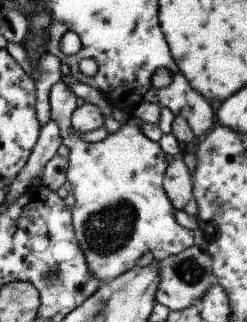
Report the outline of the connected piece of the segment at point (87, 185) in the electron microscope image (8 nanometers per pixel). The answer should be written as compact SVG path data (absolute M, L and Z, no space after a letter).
M66 82L50 89L52 100L51 120L58 122L63 133L63 144L69 149L69 172L67 180L73 186L75 198L73 224L80 248L87 258L91 276L102 284L111 282L136 267L136 262L147 252L163 250L168 255L178 255L195 246L195 232L184 228L176 220L175 205L164 189L164 180L170 164L170 156L143 132L143 121L135 114L123 120L119 132L108 135L104 140L91 144L82 140L78 132L72 132L71 116L75 110L73 103L78 100Z

